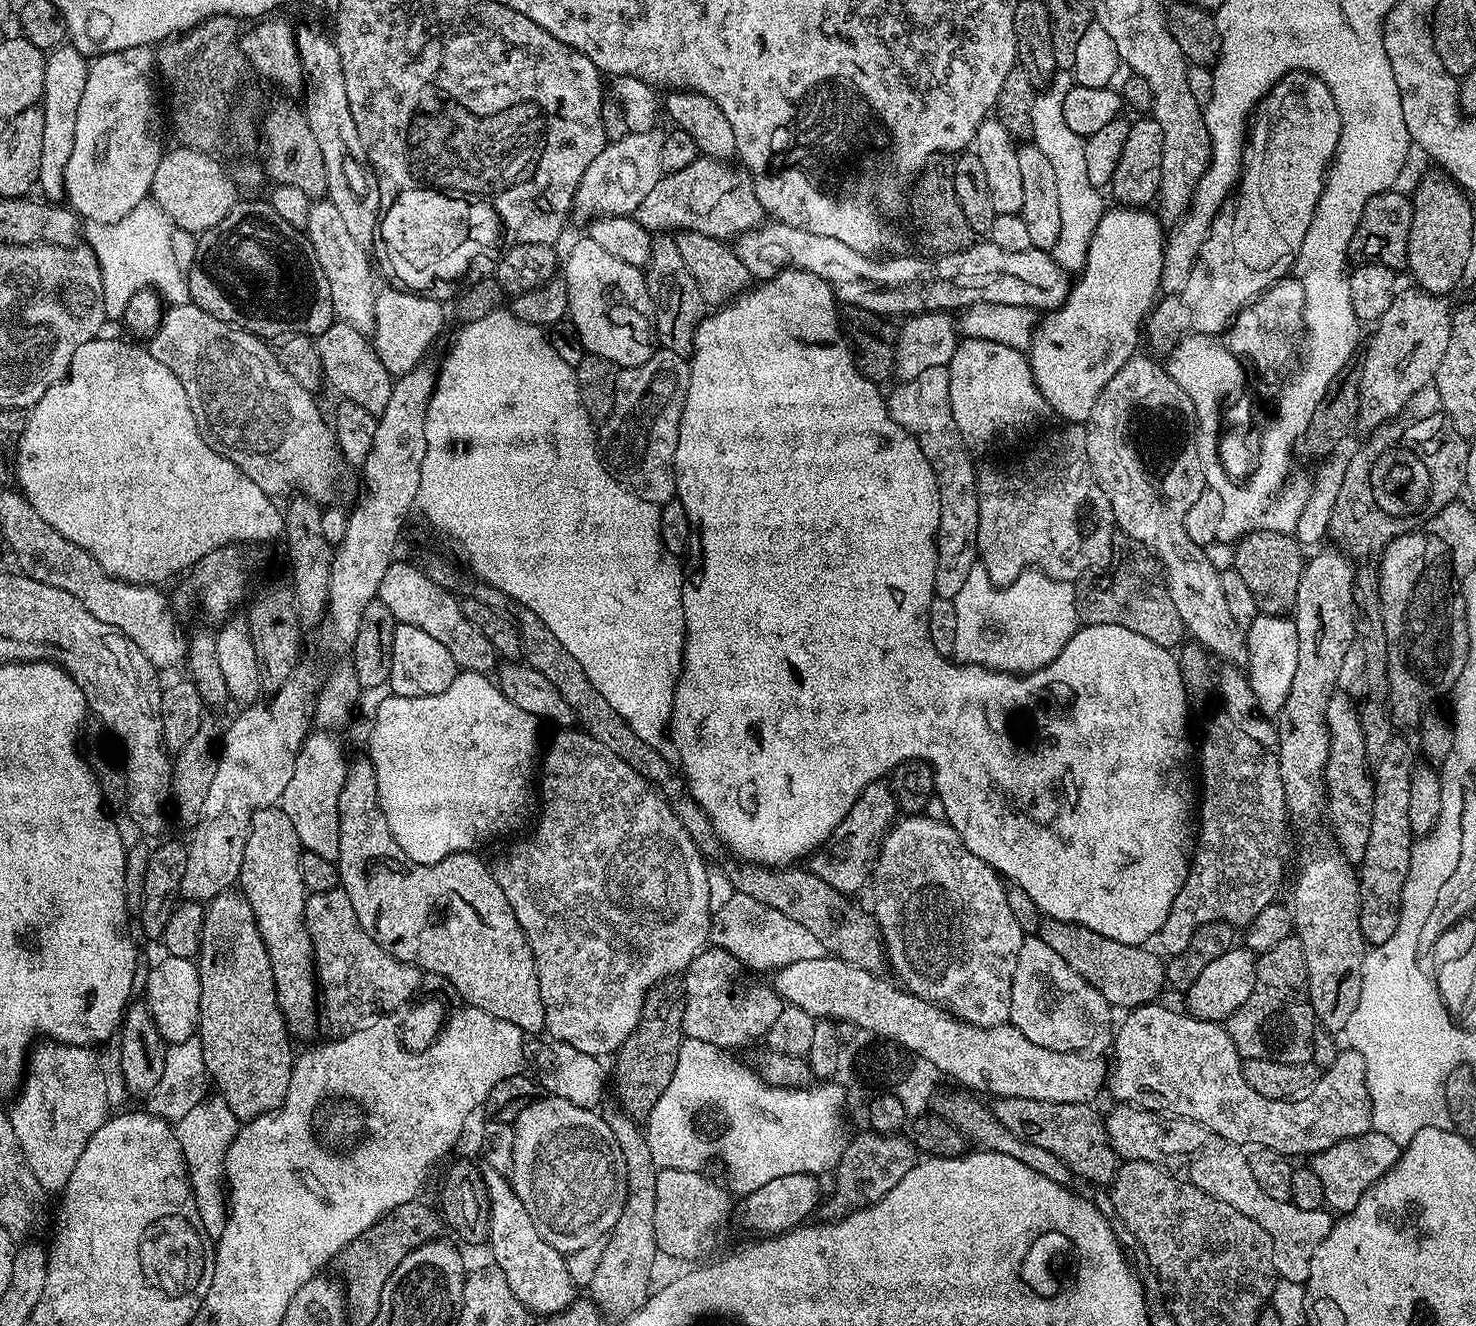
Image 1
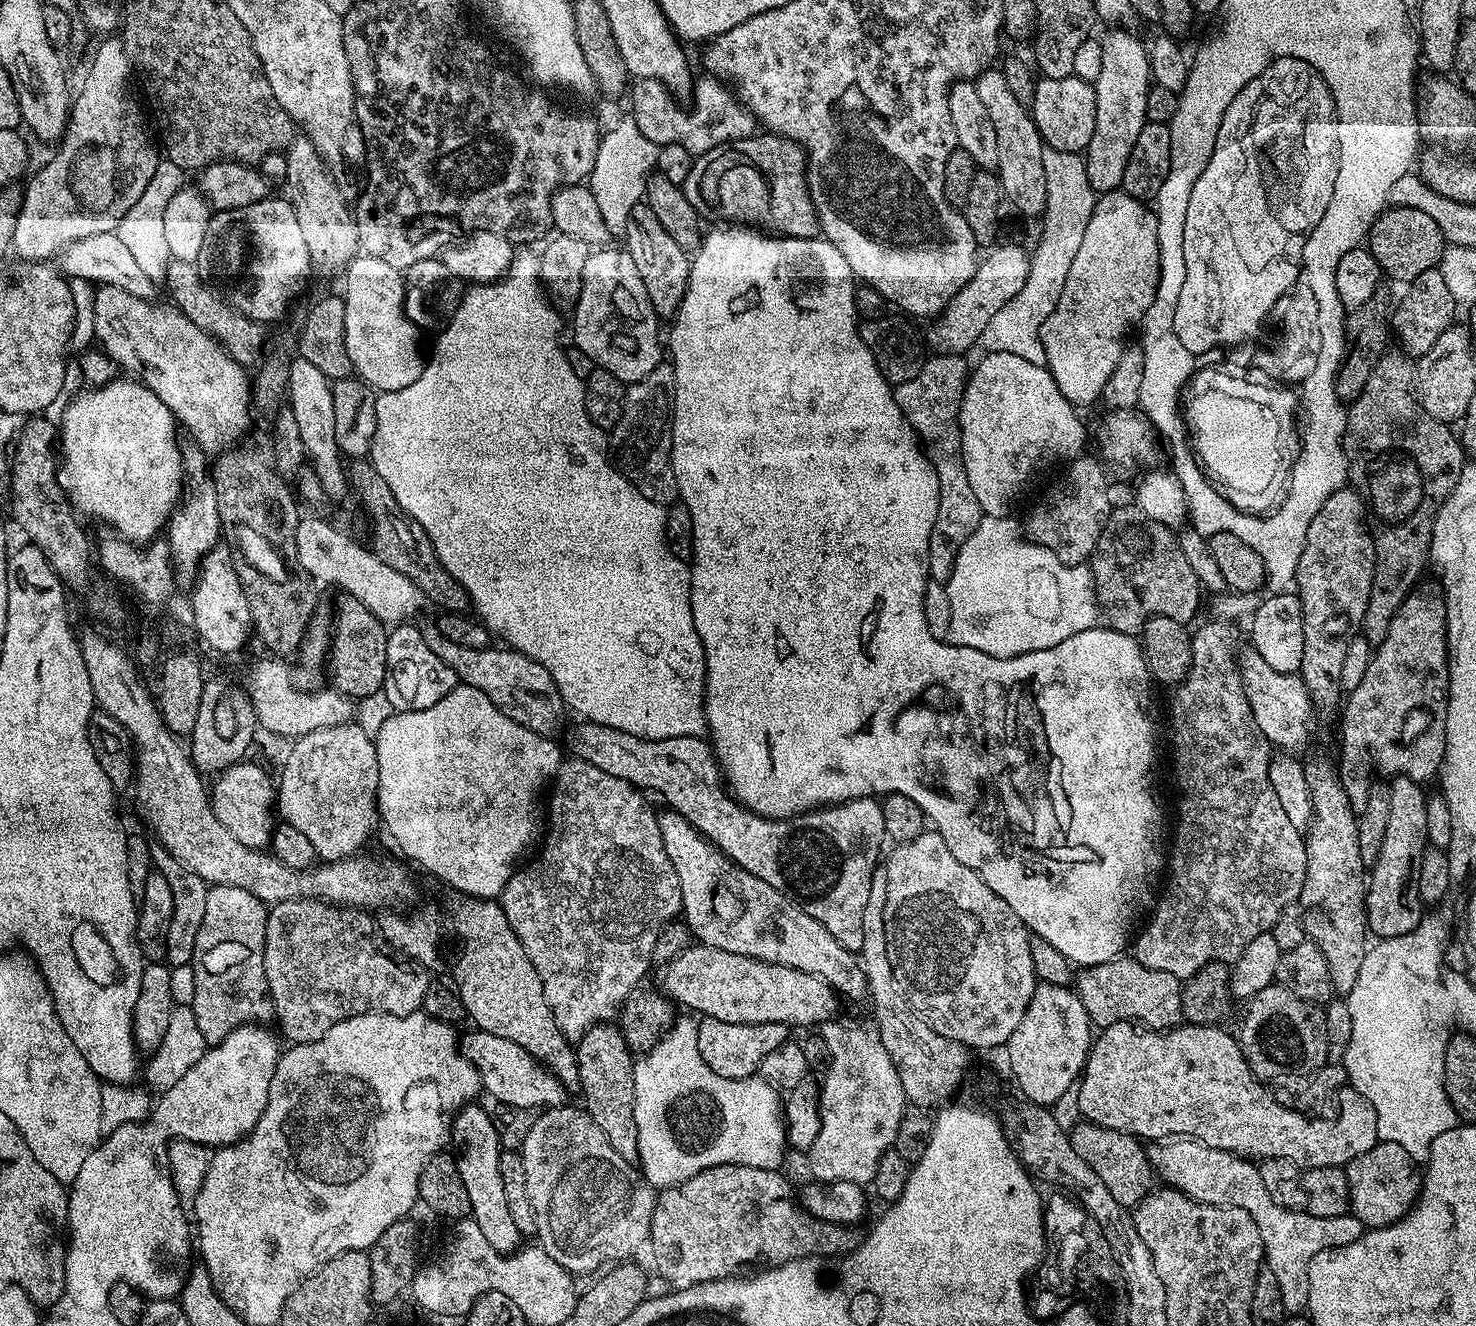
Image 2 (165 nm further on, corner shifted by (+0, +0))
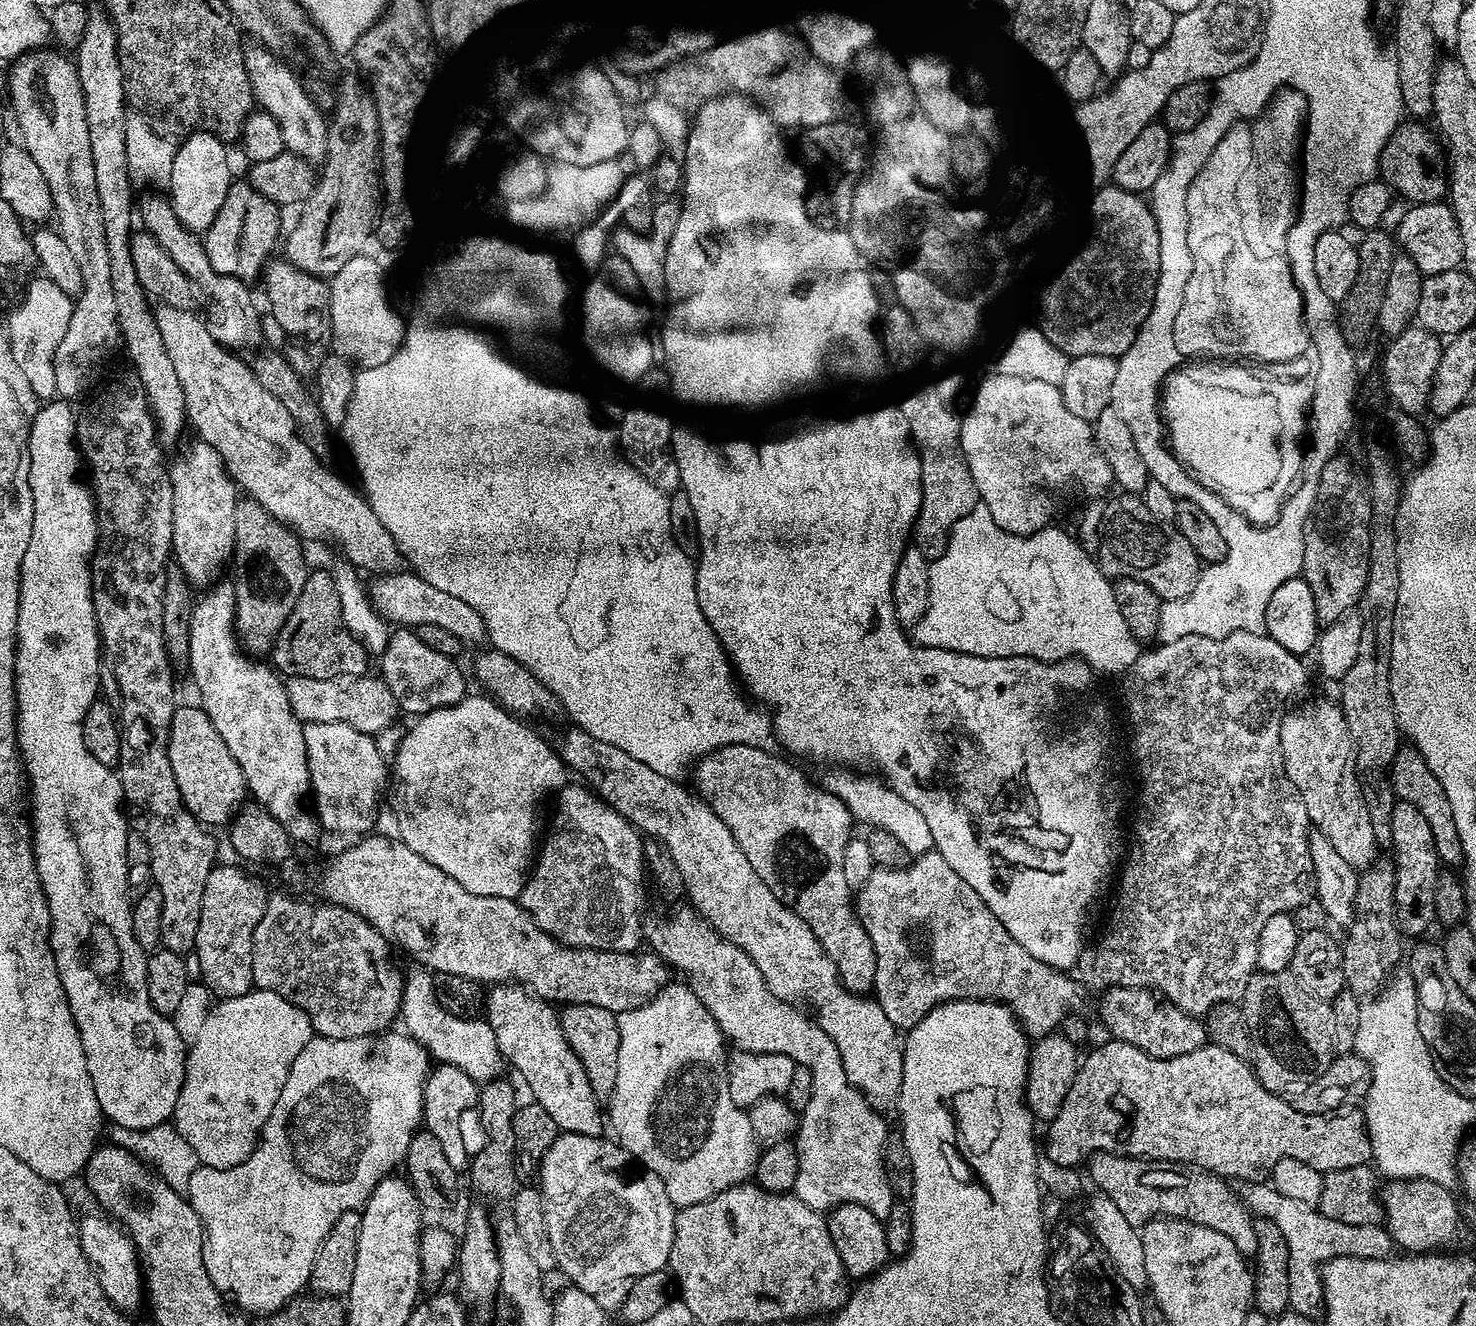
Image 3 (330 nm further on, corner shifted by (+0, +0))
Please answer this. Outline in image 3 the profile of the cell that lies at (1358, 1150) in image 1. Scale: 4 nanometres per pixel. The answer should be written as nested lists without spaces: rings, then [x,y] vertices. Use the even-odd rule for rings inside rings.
[[[1389,1179],[1388,1185],[1382,1188],[1382,1203],[1384,1206],[1383,1223],[1392,1235],[1393,1245],[1400,1244],[1408,1254],[1432,1254],[1437,1250],[1452,1250],[1460,1240],[1460,1208],[1451,1195],[1449,1189],[1442,1187],[1438,1182],[1429,1180],[1394,1180]]]

